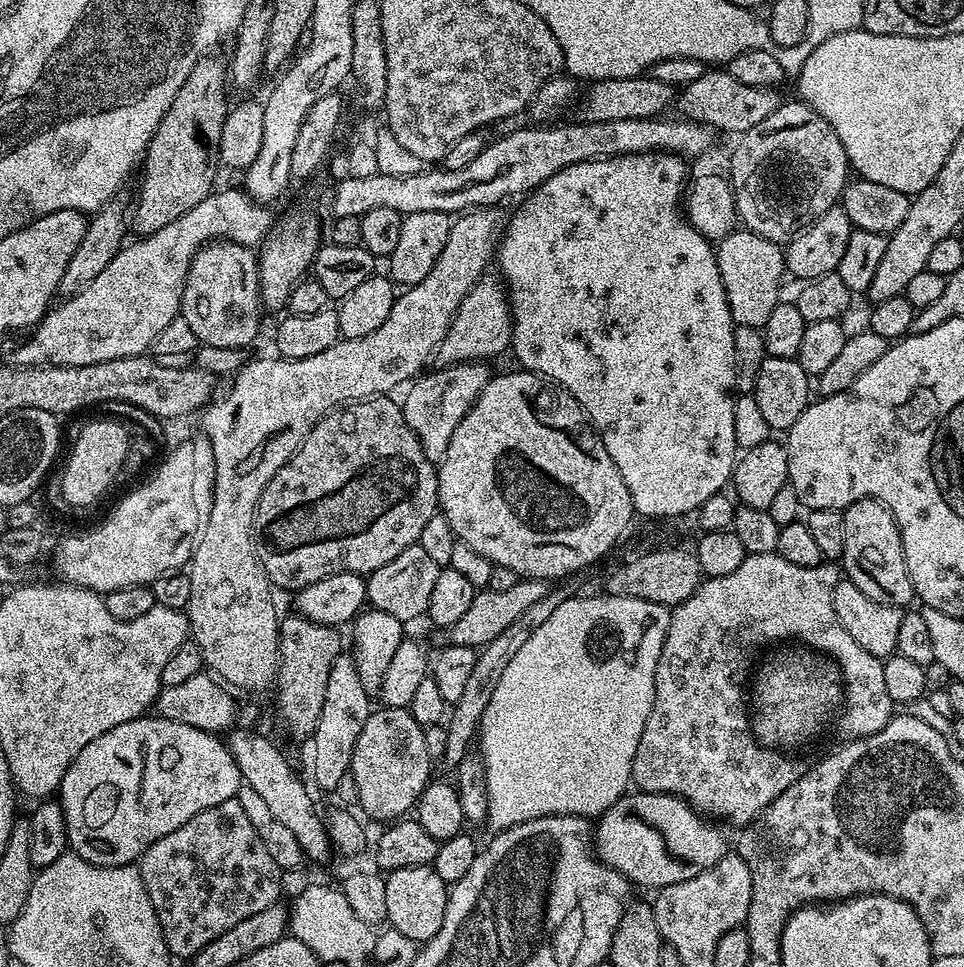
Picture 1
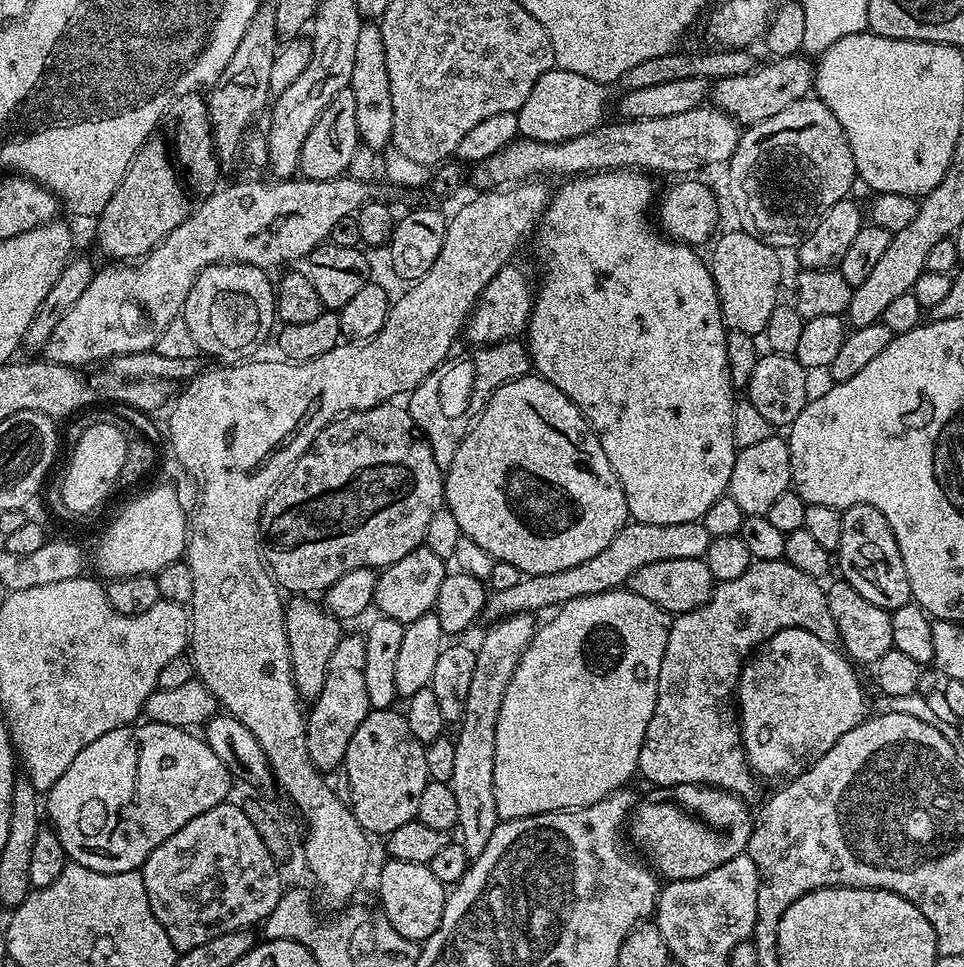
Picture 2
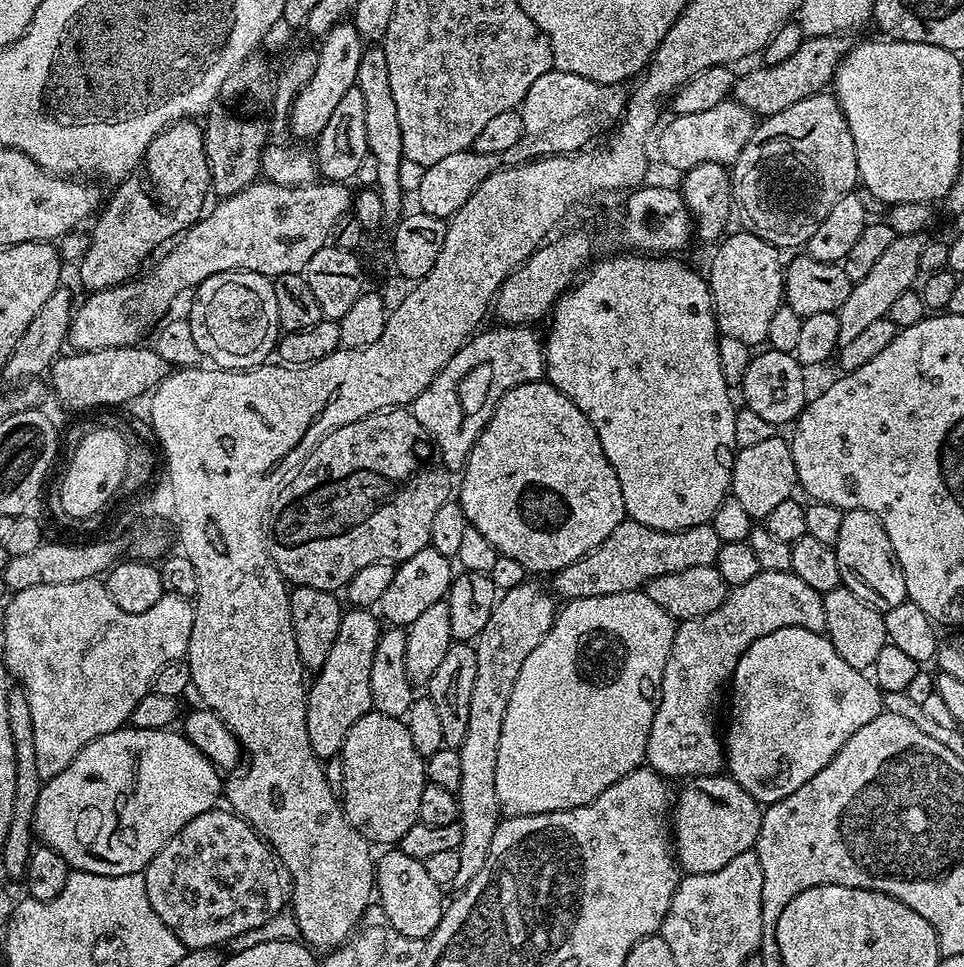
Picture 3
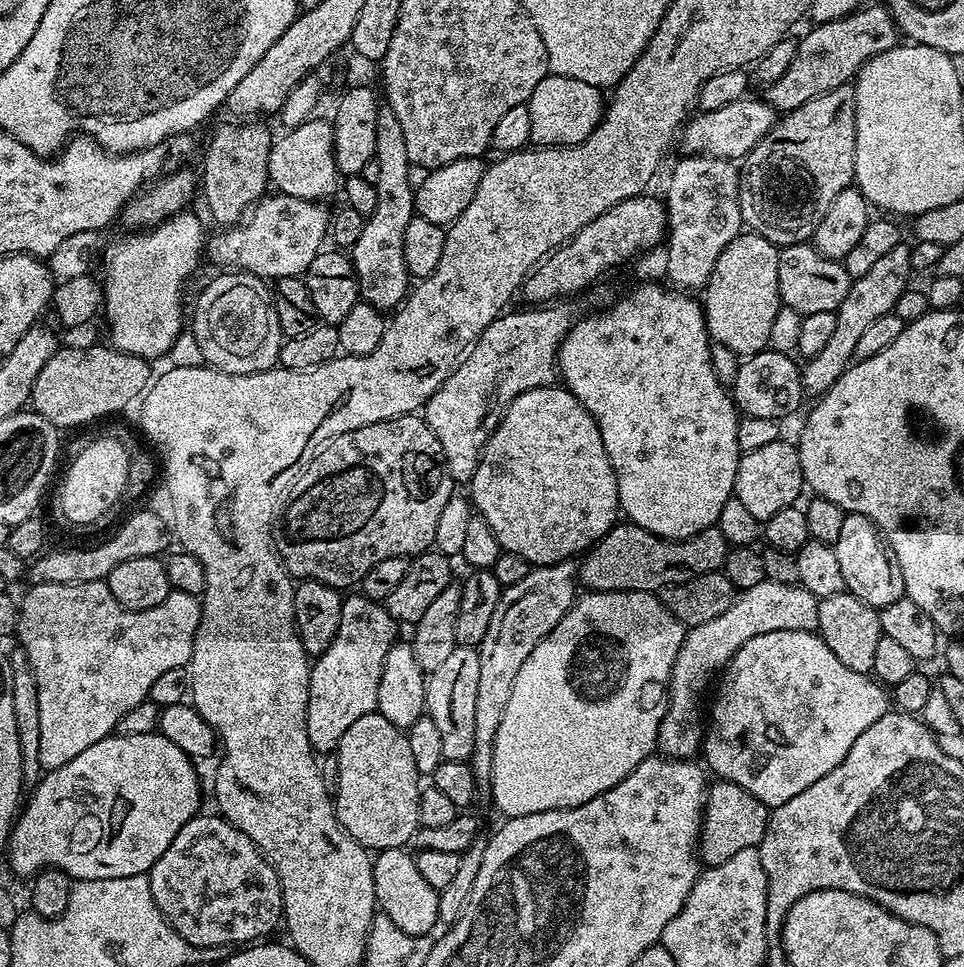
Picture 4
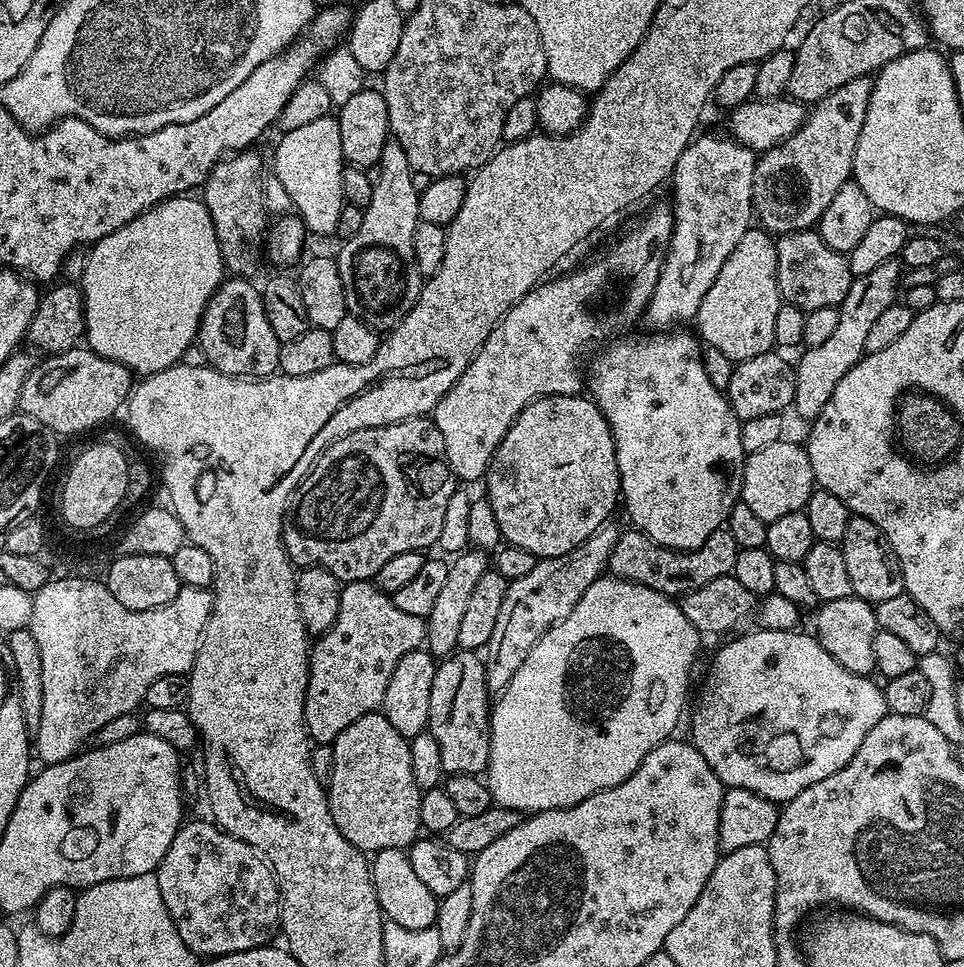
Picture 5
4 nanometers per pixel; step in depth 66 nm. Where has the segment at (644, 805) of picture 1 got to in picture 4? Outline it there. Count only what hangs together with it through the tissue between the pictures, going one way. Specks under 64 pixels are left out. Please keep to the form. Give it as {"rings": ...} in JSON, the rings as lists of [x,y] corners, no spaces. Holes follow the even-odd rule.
{"rings":[[[717,779],[709,787],[708,799],[704,801],[704,823],[700,825],[698,841],[699,859],[708,866],[721,864],[726,862],[726,858],[734,858],[738,850],[757,847],[766,834],[769,811],[769,805],[742,790],[742,786]]]}

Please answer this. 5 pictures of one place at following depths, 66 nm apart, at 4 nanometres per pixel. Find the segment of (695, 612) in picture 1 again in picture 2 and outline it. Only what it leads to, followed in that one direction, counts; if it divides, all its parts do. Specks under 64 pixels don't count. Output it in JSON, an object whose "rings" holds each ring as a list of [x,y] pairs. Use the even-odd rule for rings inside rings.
{"rings":[[[784,559],[755,561],[742,578],[719,581],[713,587],[712,597],[698,606],[698,610],[679,613],[668,626],[666,654],[662,654],[662,670],[658,670],[654,714],[650,714],[646,736],[639,749],[639,775],[644,775],[656,788],[707,784],[710,788],[744,794],[754,781],[754,773],[748,767],[744,746],[740,743],[740,721],[734,693],[748,657],[771,636],[787,628],[801,628],[829,642],[837,639],[825,585],[817,577],[802,574],[802,570],[790,566]]]}

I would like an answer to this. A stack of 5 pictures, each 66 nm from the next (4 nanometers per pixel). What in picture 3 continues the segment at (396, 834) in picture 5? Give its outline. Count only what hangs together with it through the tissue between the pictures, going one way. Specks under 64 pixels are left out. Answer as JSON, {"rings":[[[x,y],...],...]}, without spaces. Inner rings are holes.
{"rings":[[[370,711],[354,726],[350,726],[350,734],[346,734],[344,751],[344,773],[346,786],[342,797],[344,816],[350,826],[357,828],[373,845],[399,845],[402,834],[410,830],[418,822],[418,801],[422,798],[422,790],[426,783],[425,757],[414,750],[414,741],[410,739],[410,730],[407,723],[399,716],[387,716],[378,711]]]}

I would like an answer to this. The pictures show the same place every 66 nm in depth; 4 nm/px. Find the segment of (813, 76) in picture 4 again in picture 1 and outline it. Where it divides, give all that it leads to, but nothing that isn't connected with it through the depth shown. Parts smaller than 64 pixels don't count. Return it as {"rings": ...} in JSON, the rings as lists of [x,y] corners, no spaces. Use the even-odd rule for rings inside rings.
{"rings":[[[705,70],[700,78],[685,84],[678,96],[679,115],[705,124],[707,128],[720,132],[749,132],[758,122],[770,118],[782,103],[782,96],[775,87],[748,86],[730,75],[727,70]]]}

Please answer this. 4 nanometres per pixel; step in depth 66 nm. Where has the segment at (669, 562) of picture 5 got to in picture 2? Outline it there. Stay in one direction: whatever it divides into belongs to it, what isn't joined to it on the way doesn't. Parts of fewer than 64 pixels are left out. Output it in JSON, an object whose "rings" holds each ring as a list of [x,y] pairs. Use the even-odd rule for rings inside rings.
{"rings":[[[699,520],[673,524],[629,522],[610,542],[610,546],[594,554],[594,558],[586,558],[586,562],[578,562],[578,566],[570,566],[570,570],[554,570],[554,574],[524,576],[510,590],[492,592],[488,598],[486,616],[490,618],[489,621],[495,622],[519,612],[536,614],[539,613],[539,608],[555,610],[574,598],[615,592],[623,589],[629,578],[638,570],[642,570],[642,566],[650,566],[650,562],[666,562],[670,558],[703,558],[711,541],[712,536],[706,534],[706,526]]]}

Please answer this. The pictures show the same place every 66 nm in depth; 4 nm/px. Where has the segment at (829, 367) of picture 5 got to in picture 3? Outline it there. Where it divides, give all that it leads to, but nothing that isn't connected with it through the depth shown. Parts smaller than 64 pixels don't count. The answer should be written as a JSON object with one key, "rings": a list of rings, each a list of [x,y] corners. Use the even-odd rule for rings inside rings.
{"rings":[[[923,235],[896,236],[890,247],[882,253],[882,258],[872,269],[867,272],[866,278],[855,281],[850,290],[850,298],[842,302],[838,313],[838,342],[840,345],[851,342],[873,322],[885,319],[890,306],[901,294],[906,294],[913,287],[912,284],[921,275],[920,263],[922,262],[922,250],[926,243]]]}

